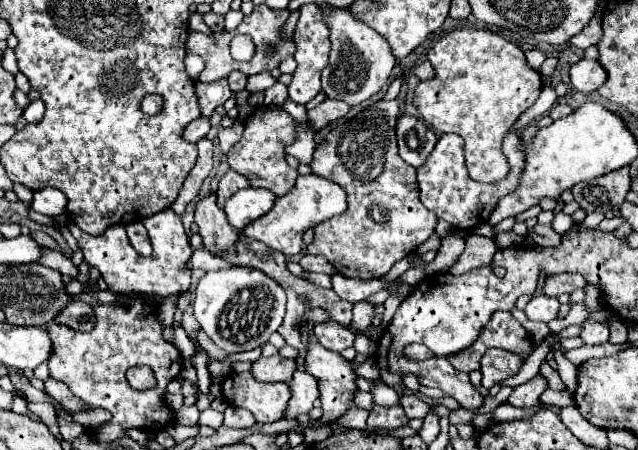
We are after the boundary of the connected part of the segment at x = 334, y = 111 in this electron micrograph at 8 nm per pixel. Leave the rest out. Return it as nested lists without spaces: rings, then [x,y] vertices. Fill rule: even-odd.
[[[325,99],[321,105],[317,105],[315,109],[309,109],[307,111],[307,119],[309,119],[309,127],[313,131],[319,131],[323,129],[325,125],[345,117],[349,111],[349,107],[345,103],[339,103],[335,99]]]

